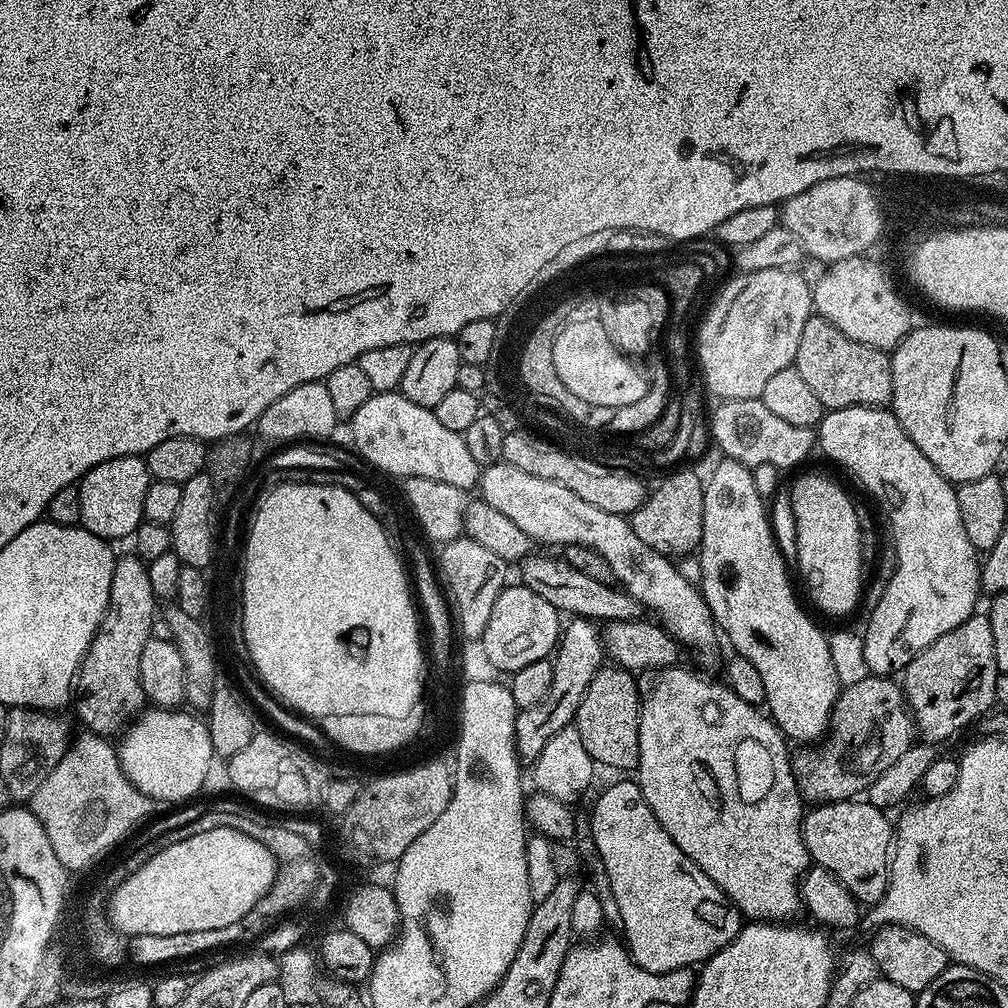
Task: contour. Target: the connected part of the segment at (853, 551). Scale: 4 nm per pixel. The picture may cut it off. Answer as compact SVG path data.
M800 476L790 486L790 493L797 522L795 567L800 567L813 602L828 616L844 616L859 605L865 579L860 569L857 505L852 504L847 490L828 476Z

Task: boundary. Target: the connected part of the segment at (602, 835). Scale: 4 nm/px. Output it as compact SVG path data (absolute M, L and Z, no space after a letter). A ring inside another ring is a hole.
M635 779L620 780L600 792L596 805L590 808L592 833L600 861L610 878L610 887L622 914L622 940L632 961L650 974L666 974L679 968L703 965L715 952L722 950L739 934L742 927L740 911L718 885L708 877L662 830L662 822L654 818L654 810L646 802Z

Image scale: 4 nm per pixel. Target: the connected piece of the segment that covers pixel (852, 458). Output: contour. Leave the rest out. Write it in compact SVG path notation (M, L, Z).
M887 407L834 408L825 411L818 425L818 448L819 451L824 451L834 463L841 464L848 472L853 472L853 474L856 475L857 482L860 483L886 511L888 511L889 525L887 524L887 527L891 531L893 542L896 543L897 569L894 570L894 574L886 586L886 594L882 594L882 602L878 602L878 606L874 606L874 610L866 618L865 624L868 625L865 626L864 630L862 629L862 637L864 639L866 666L871 675L891 677L893 674L903 673L904 667L922 650L926 650L926 646L938 642L938 638L942 638L942 634L954 630L954 626L958 626L962 622L969 620L977 611L976 599L982 596L982 589L980 586L982 560L975 546L970 542L970 538L966 538L966 526L962 526L962 514L958 514L956 488L952 481L946 479L946 477L932 465L930 458L926 458L926 454L922 454L922 450L918 450L918 446L914 446L914 442L910 442L906 430L902 430L898 418Z

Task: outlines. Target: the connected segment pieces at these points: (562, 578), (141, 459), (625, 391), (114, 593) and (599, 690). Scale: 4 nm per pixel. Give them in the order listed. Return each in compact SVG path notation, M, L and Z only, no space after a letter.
M533 554L519 565L522 575L522 582L534 594L542 594L550 606L554 606L556 611L561 614L567 614L572 618L587 618L593 622L607 622L610 620L639 620L642 616L642 606L628 592L619 586L612 584L603 584L598 582L598 578L590 578L590 574L582 574L574 566L570 566L559 555L556 556L539 556Z
M119 456L94 466L78 481L82 498L80 524L109 542L117 542L123 536L131 537L144 519L149 483L148 462L144 456Z
M588 318L581 323L565 324L557 334L553 354L554 367L566 389L570 390L575 397L582 398L584 402L593 403L594 406L608 406L615 410L621 410L630 406L631 403L638 402L648 390L649 381L646 376L644 378L643 374L627 360L628 356L610 340L599 319Z
M135 554L121 555L114 566L114 582L110 584L110 602L106 614L92 640L90 650L84 656L78 677L78 695L74 700L74 709L80 715L83 727L89 732L105 738L115 737L123 733L146 708L146 697L140 667L142 666L142 649L152 639L151 623L158 615L158 597L154 594L154 586L150 586L148 565Z
M605 666L590 682L586 694L582 698L582 706L578 706L574 727L582 734L582 746L586 746L586 754L597 765L605 764L608 768L635 769L640 762L640 747L638 746L638 730L640 729L640 685L637 677L627 668Z

